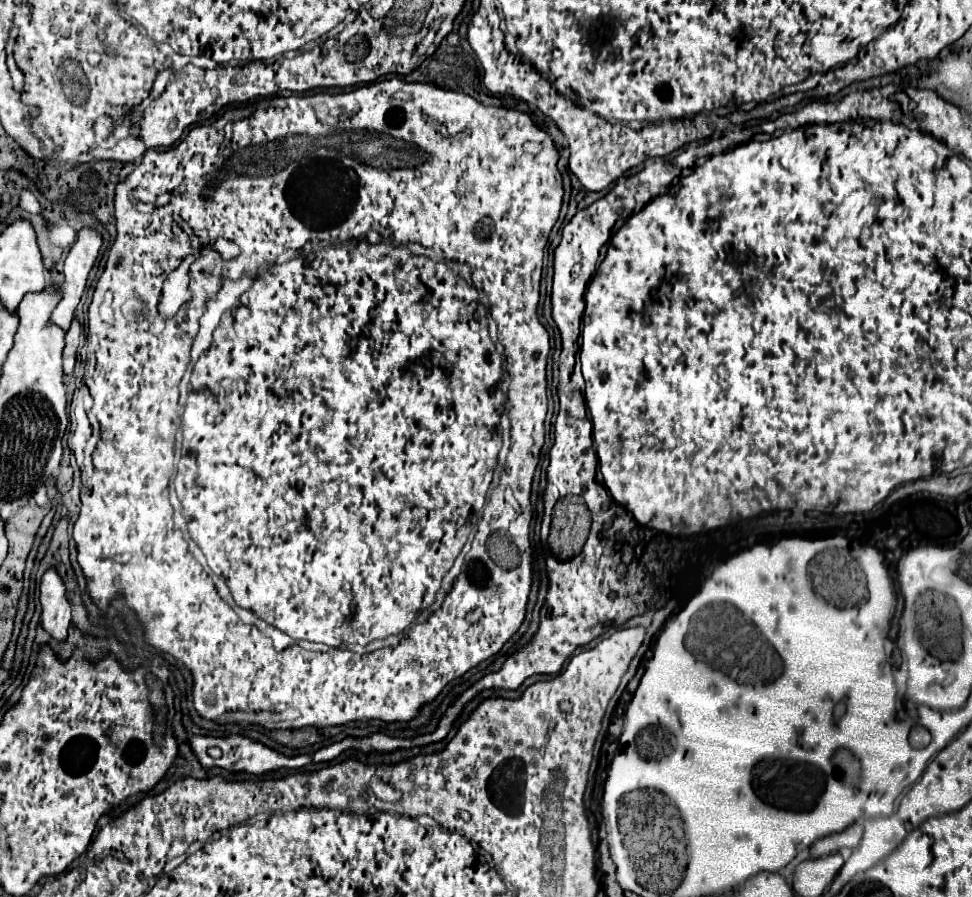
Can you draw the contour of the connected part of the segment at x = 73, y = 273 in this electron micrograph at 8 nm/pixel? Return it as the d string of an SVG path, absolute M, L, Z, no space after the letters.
M82 227L76 243L72 245L66 263L64 263L64 283L62 283L62 301L52 311L52 323L58 327L64 327L68 331L74 311L80 303L80 297L86 287L88 273L98 257L98 251L102 247L102 235L92 227Z

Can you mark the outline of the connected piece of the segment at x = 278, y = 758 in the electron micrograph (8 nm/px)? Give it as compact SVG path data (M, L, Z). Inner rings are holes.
M198 735L198 737L192 737L190 739L192 743L192 749L194 753L198 755L200 763L204 767L222 767L222 769L228 769L228 771L246 771L246 773L254 773L254 775L262 775L266 771L274 771L274 769L300 769L304 765L308 765L312 759L308 755L294 755L294 757L286 757L282 755L280 751L272 749L272 747L266 747L264 743L256 741L256 739L250 739L250 737L244 737L244 735L228 735L228 737L206 737L206 735ZM210 747L220 747L222 749L222 757L218 759L212 759L208 755L208 749ZM210 763L210 765L208 765Z

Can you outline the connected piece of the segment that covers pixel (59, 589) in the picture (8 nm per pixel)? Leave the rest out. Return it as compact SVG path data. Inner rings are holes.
M50 567L40 583L40 603L42 603L42 627L58 641L68 635L68 625L72 619L72 605L66 597L66 585L56 567Z

